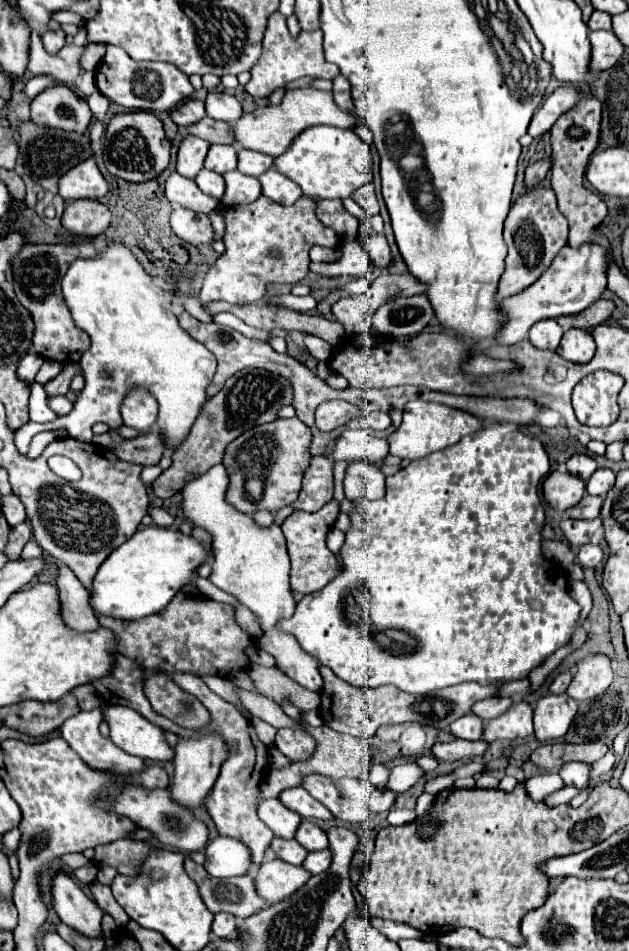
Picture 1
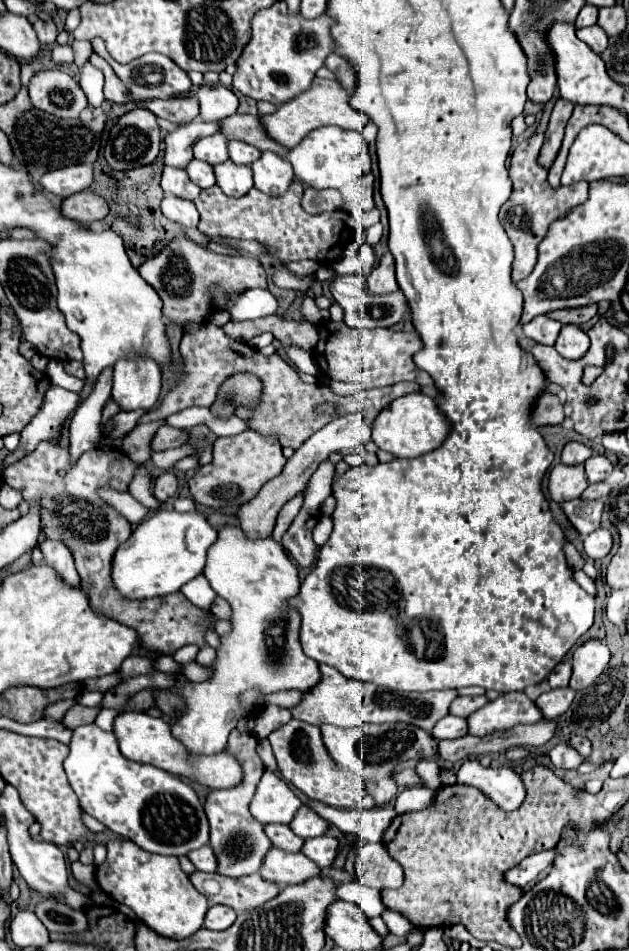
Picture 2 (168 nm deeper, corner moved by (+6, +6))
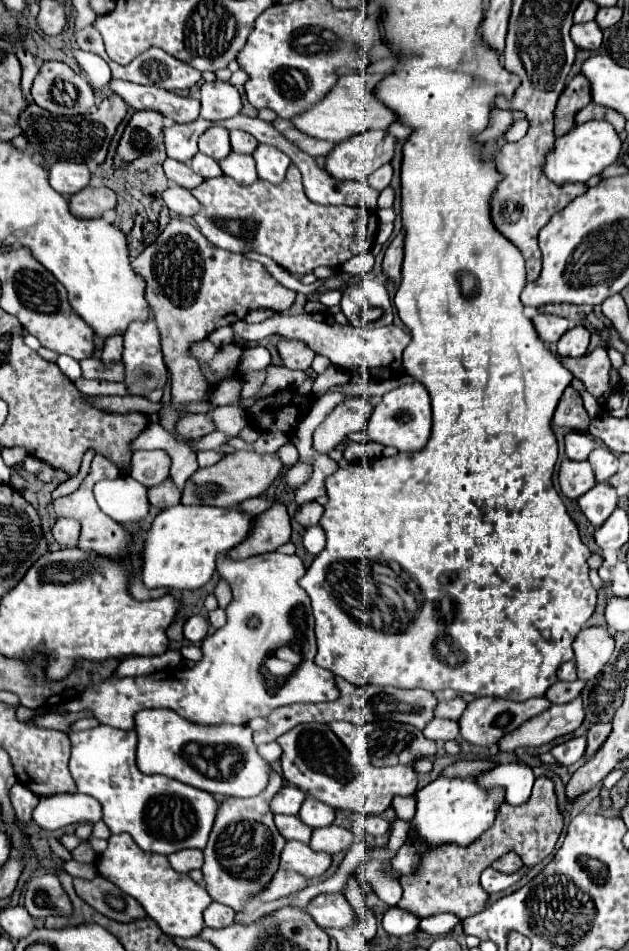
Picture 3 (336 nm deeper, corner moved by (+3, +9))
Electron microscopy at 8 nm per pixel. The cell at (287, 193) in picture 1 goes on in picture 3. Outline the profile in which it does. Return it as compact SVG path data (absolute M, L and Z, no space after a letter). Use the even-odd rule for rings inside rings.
M260 143L254 151L254 159L256 159L256 169L260 179L266 179L270 183L282 183L290 159L280 149Z

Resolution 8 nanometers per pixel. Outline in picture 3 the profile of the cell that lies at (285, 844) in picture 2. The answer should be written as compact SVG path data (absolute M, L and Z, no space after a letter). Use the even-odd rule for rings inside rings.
M274 815L276 827L284 839L296 839L296 841L310 841L312 829L300 821L298 815Z

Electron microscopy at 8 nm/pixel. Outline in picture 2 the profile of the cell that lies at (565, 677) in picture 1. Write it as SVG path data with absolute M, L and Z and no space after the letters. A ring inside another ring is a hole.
M561 662L553 668L553 672L549 674L549 684L551 688L563 688L569 684L569 678L571 678L571 664L569 662Z

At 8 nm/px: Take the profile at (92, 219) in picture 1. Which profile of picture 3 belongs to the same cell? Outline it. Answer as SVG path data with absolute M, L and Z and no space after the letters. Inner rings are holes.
M86 187L70 197L70 213L74 217L100 217L104 211L116 207L116 193L108 187Z

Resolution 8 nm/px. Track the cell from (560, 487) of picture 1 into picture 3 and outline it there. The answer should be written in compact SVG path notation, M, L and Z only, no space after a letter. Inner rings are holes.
M564 459L560 463L558 483L560 483L560 491L568 499L578 499L596 485L596 479L594 479L594 473L588 461Z

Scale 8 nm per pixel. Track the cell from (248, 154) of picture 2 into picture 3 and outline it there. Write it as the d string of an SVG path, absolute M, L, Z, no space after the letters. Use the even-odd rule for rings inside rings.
M232 129L230 131L230 143L232 143L232 149L236 153L248 153L248 155L254 153L254 149L258 145L258 141L250 133L240 131L240 129Z

